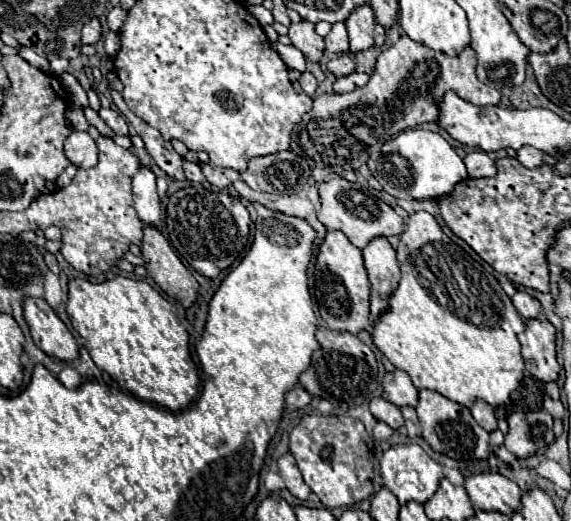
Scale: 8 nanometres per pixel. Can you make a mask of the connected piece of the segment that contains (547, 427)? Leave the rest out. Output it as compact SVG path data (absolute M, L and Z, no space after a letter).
M513 412L509 418L509 434L505 436L505 446L517 458L529 458L531 454L541 454L555 440L553 418L549 412Z

